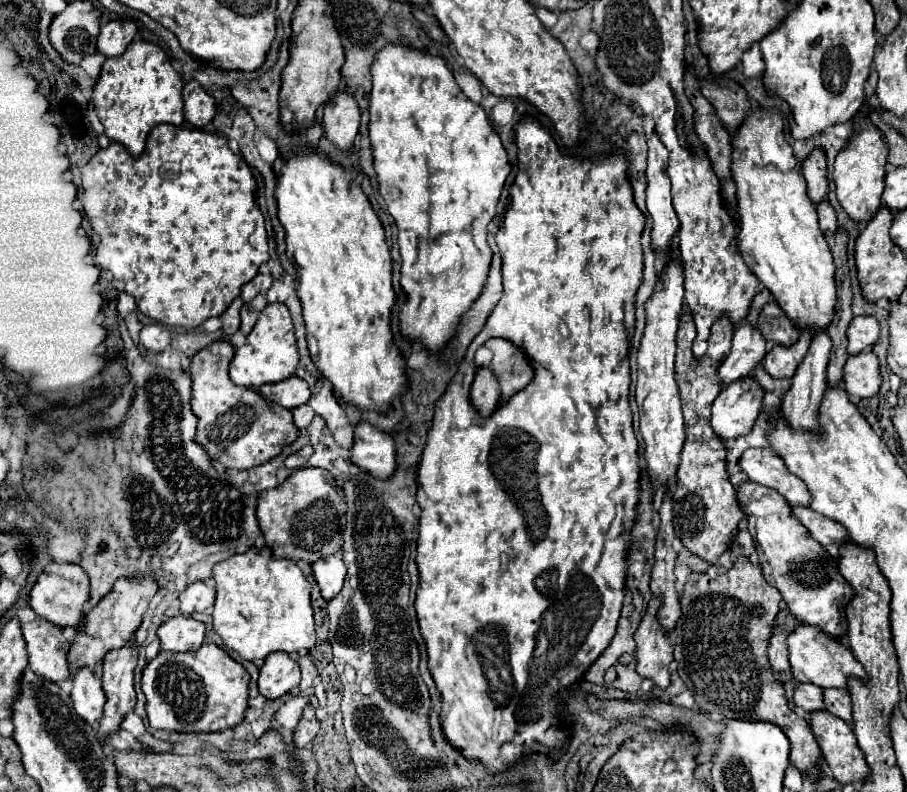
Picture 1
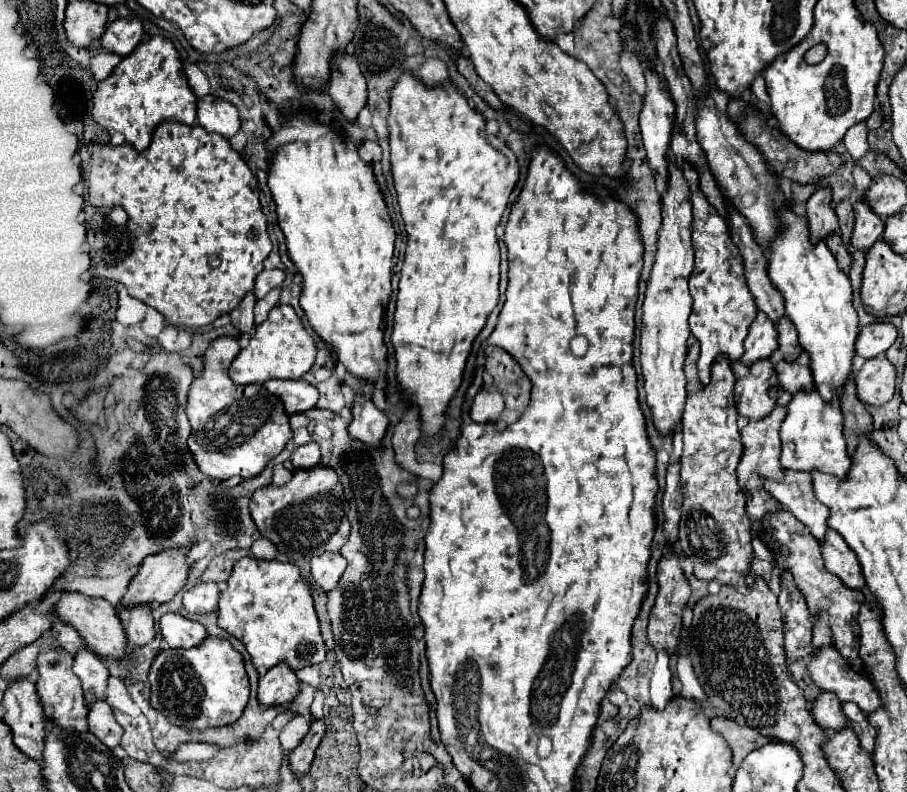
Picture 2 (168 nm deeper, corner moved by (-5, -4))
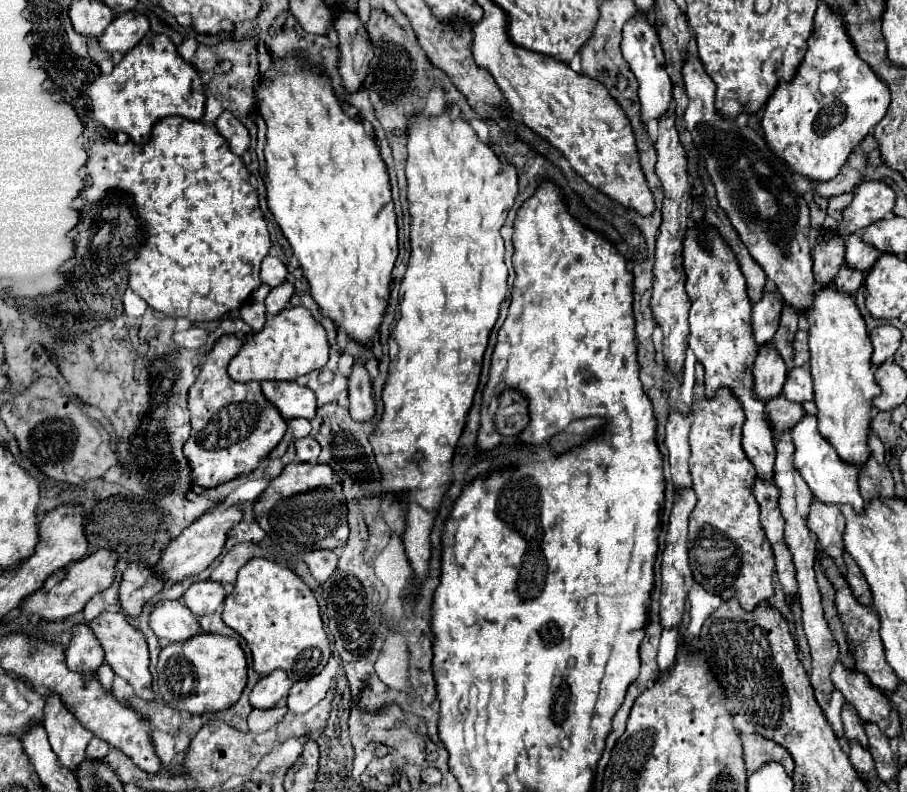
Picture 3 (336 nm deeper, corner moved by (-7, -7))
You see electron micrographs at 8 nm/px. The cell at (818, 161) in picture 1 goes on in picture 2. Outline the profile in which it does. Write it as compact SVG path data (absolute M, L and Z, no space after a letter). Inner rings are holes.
M820 186L806 202L806 214L810 222L810 238L814 242L824 240L830 232L838 230L838 218L832 204L832 188Z

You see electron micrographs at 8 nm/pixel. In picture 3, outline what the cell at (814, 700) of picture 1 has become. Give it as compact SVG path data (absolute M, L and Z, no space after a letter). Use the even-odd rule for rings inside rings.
M846 703L844 709L842 709L842 721L844 721L846 739L848 739L848 741L856 739L856 741L860 741L860 745L862 745L864 749L868 749L868 739L866 739L866 733L864 733L864 723L862 723L862 719L856 715L856 709L854 709L850 703Z

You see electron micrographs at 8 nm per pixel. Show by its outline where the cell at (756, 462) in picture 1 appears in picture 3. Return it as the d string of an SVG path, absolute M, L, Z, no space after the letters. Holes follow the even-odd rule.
M814 499L812 507L810 507L810 515L808 515L808 527L816 533L818 541L822 543L824 553L834 559L840 573L846 577L846 565L842 559L844 515L840 513L840 509L836 505L826 505L826 503L820 503L818 499Z

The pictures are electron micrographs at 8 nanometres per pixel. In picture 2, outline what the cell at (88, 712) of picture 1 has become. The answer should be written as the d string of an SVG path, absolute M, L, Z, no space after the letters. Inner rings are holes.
M82 650L74 656L74 674L82 682L84 700L88 708L98 700L106 700L108 668L92 650Z

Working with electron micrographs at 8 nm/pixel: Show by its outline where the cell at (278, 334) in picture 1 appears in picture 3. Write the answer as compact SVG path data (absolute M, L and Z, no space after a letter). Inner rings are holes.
M290 307L268 319L264 329L254 333L242 349L230 359L228 375L234 381L294 381L300 375L322 369L328 361L328 341L324 327L304 307Z

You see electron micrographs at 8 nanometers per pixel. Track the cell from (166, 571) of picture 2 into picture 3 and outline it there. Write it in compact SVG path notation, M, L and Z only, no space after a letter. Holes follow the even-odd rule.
M230 505L226 509L210 509L202 517L198 517L190 527L186 527L162 553L160 561L154 565L154 571L162 579L172 579L172 581L182 581L188 575L202 573L224 549L226 543L226 533L242 521L242 507L240 505Z

